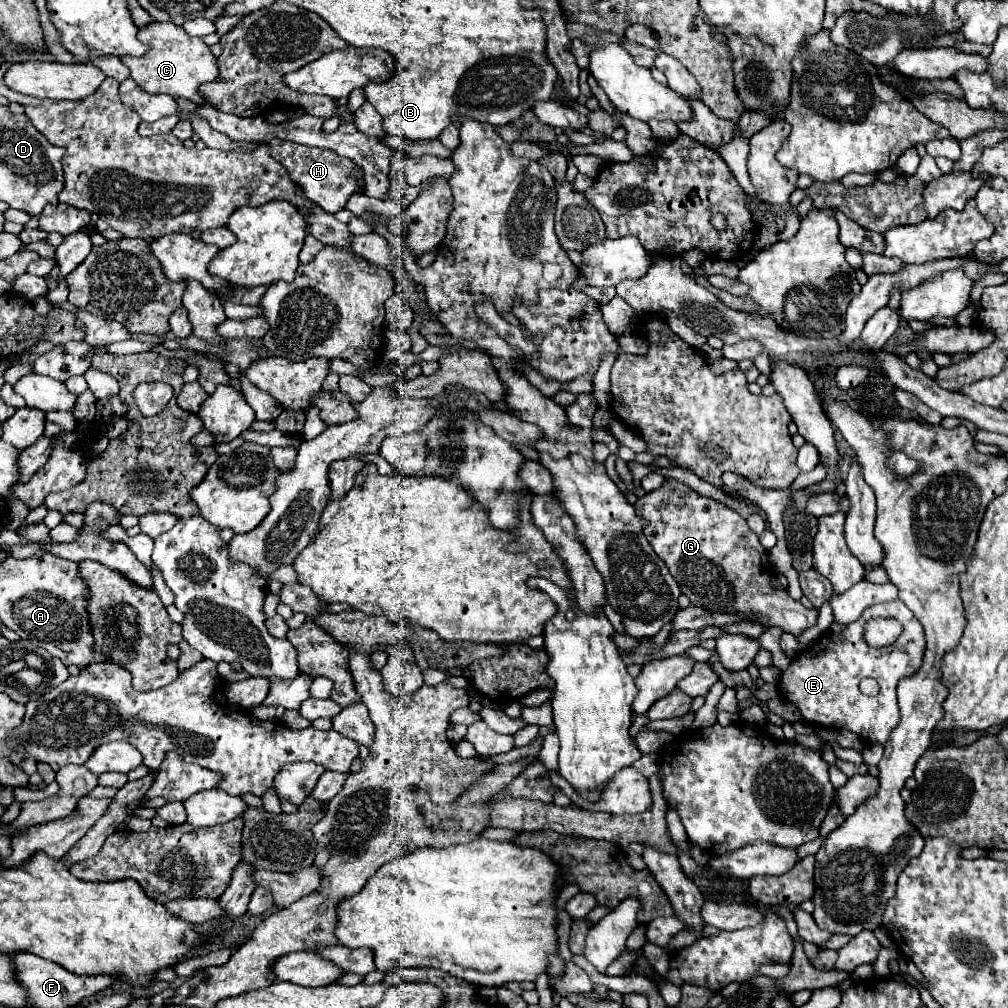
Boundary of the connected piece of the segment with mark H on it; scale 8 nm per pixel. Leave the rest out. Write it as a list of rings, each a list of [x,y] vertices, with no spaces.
[[[278,138],[270,140],[268,146],[270,146],[270,154],[274,156],[274,160],[280,162],[288,170],[290,180],[302,186],[306,198],[310,198],[316,206],[324,208],[330,214],[336,214],[338,210],[342,210],[348,198],[358,188],[358,176],[362,176],[362,168],[354,164],[352,160],[338,156],[332,150],[310,148],[310,146],[302,146],[294,142],[282,142]]]

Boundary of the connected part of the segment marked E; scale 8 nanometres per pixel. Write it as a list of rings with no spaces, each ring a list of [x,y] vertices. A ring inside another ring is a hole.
[[[902,600],[876,604],[866,608],[866,612],[862,612],[856,622],[848,624],[842,634],[826,632],[816,644],[796,656],[790,662],[788,670],[782,674],[778,688],[780,694],[800,710],[804,720],[832,730],[850,730],[868,742],[884,744],[888,734],[900,720],[900,710],[896,704],[896,684],[898,680],[912,676],[920,668],[924,660],[924,648],[926,640],[922,624],[914,618],[914,614]],[[880,616],[900,620],[904,632],[892,646],[870,648],[862,636],[864,624],[870,618]],[[862,678],[874,678],[880,684],[880,694],[874,698],[860,694],[858,682]]]

